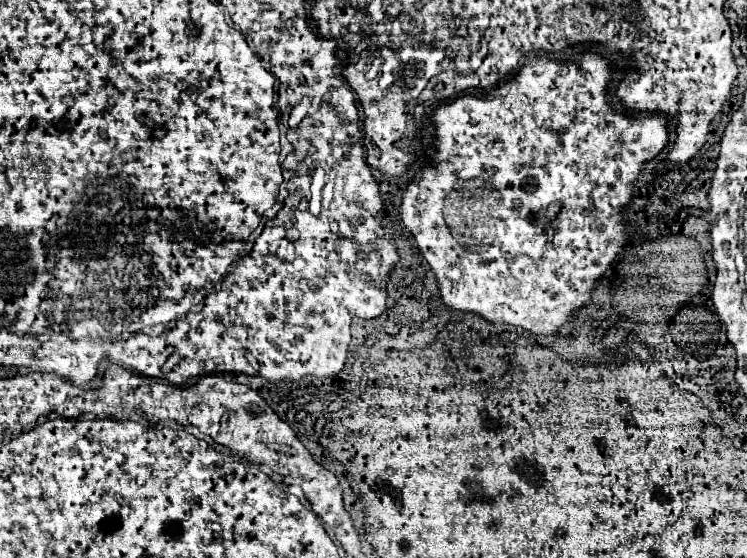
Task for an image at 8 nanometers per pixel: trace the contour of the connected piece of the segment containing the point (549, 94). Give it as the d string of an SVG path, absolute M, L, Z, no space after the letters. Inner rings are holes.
M584 53L576 55L570 61L556 61L556 59L532 59L522 65L522 69L510 79L510 89L506 93L500 91L486 91L486 93L476 93L476 95L460 95L454 99L450 105L440 107L434 111L434 135L436 135L436 165L434 167L424 167L420 169L414 179L408 183L408 189L402 197L402 207L400 215L404 219L404 225L410 229L414 235L420 251L424 253L430 269L434 271L436 279L440 281L440 293L442 299L448 307L456 311L472 311L482 315L484 319L492 323L508 323L516 327L530 329L532 333L542 333L542 335L570 335L570 315L574 309L590 301L590 293L596 285L596 281L608 271L612 261L616 259L622 243L630 239L630 231L624 227L620 211L622 207L630 201L632 197L632 187L634 181L638 179L638 173L642 165L648 159L654 159L666 145L668 135L666 135L666 121L662 117L626 117L618 115L608 107L606 101L606 85L612 79L612 67L608 61L600 55ZM552 201L562 201L562 209L550 222L554 228L554 237L548 241L546 231L544 231L544 213L546 207Z

